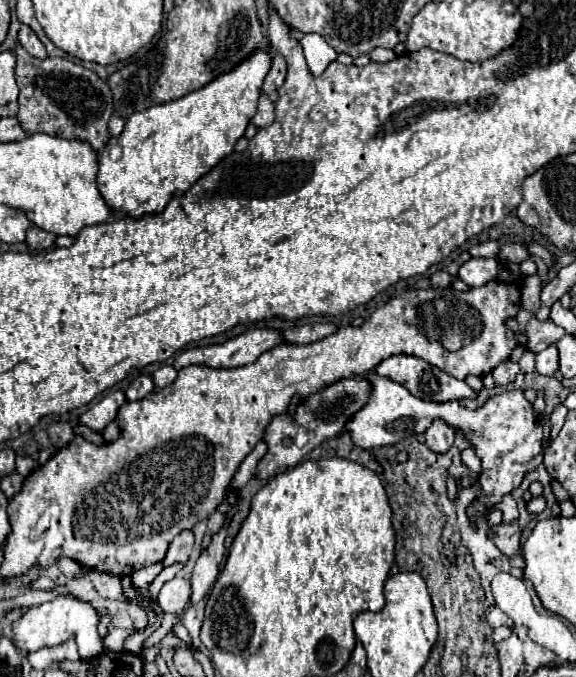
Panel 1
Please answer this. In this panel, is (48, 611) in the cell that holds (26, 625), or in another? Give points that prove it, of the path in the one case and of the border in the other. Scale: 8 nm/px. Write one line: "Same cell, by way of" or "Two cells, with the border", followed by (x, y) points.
Same cell, by way of (38, 618)

